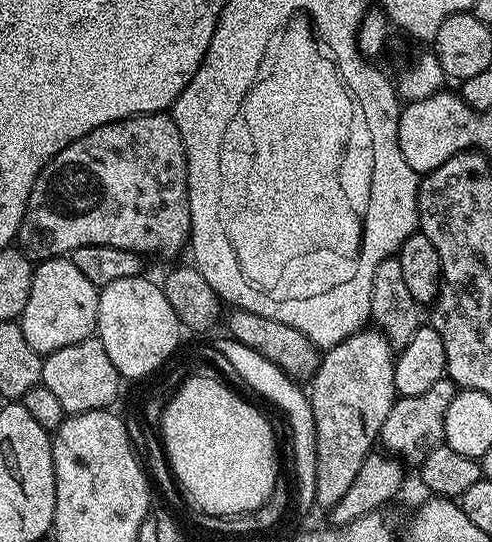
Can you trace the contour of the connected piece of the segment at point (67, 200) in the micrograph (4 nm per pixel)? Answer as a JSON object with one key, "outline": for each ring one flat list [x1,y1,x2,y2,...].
{"outline":[[172,114,132,115,130,119,120,119,114,123,103,125,99,129,91,129,83,137,79,137,71,145,64,147,49,164,39,173,35,185,31,189,31,197,27,197,27,209,23,213,23,221,17,230,16,242,20,250,34,260,55,259,68,256,83,245,111,245,115,249,134,251,136,255,162,255,169,259,180,251,186,250,191,229,191,209,189,208,189,186,187,185,187,153,183,145,183,137,179,137,179,129,175,125]]}

